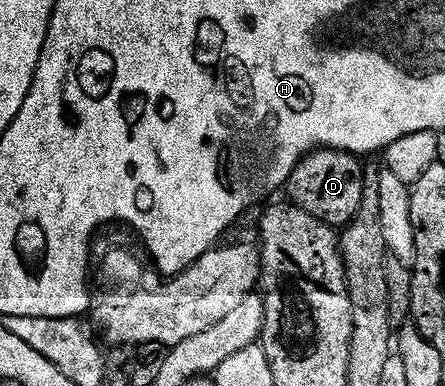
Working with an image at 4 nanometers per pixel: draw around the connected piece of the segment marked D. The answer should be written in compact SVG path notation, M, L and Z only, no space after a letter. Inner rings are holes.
M316 148L310 152L304 160L293 170L293 174L288 178L285 185L285 192L288 192L290 203L296 204L301 210L313 214L323 224L330 228L342 230L351 223L351 220L361 210L363 201L363 185L365 183L365 167L358 155L353 152L338 152L335 148Z

